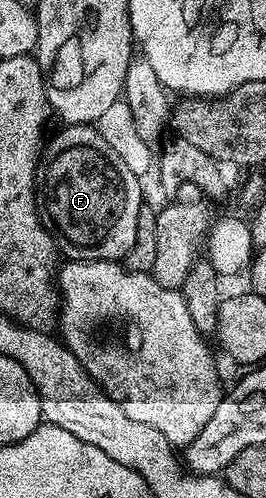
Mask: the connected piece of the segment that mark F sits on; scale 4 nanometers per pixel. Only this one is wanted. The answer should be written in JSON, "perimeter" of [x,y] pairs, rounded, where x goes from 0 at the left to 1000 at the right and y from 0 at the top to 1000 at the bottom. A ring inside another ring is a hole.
{"perimeter":[[[252,251],[158,297],[147,337],[132,341],[132,422],[147,426],[154,452],[192,472],[207,502],[267,524],[395,520],[447,524],[477,510],[515,476],[515,436],[545,412],[526,353],[504,351],[410,299],[410,289],[376,275],[342,251]]]}

